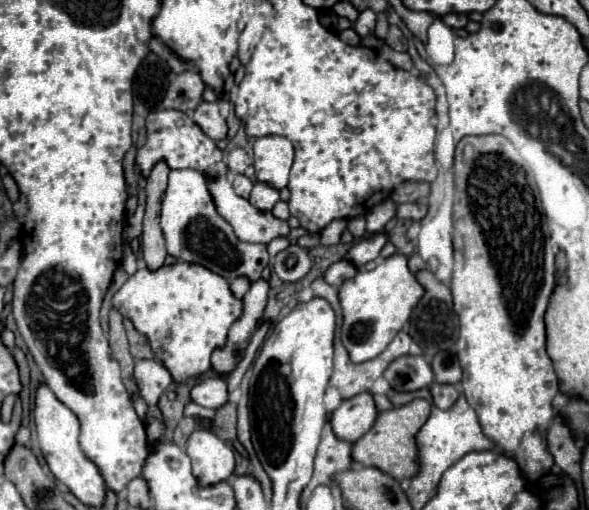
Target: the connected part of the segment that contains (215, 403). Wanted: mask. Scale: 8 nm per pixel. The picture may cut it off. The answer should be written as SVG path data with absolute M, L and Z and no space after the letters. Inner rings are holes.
M204 378L190 392L192 400L204 408L218 410L228 402L228 386L222 378Z

